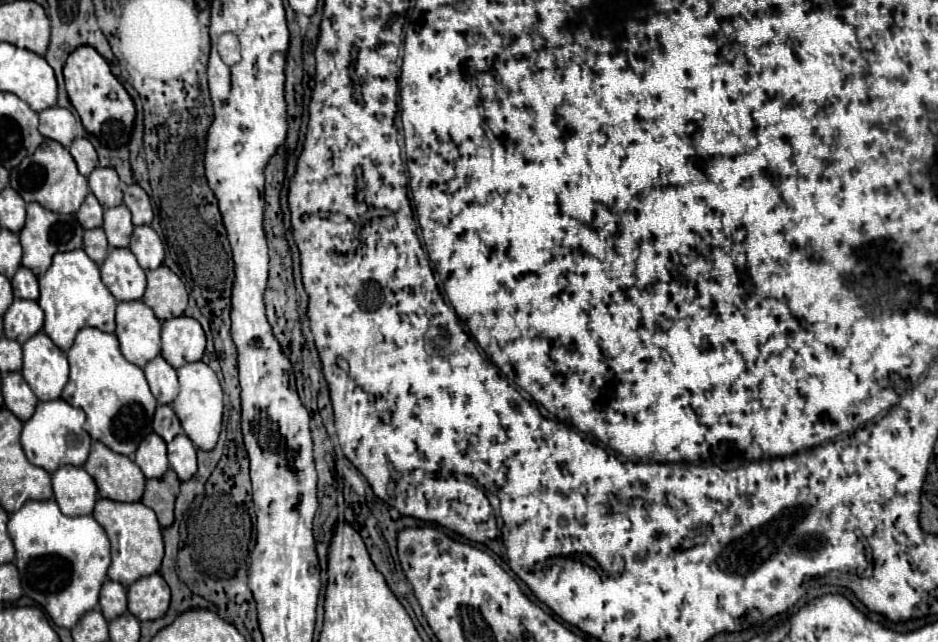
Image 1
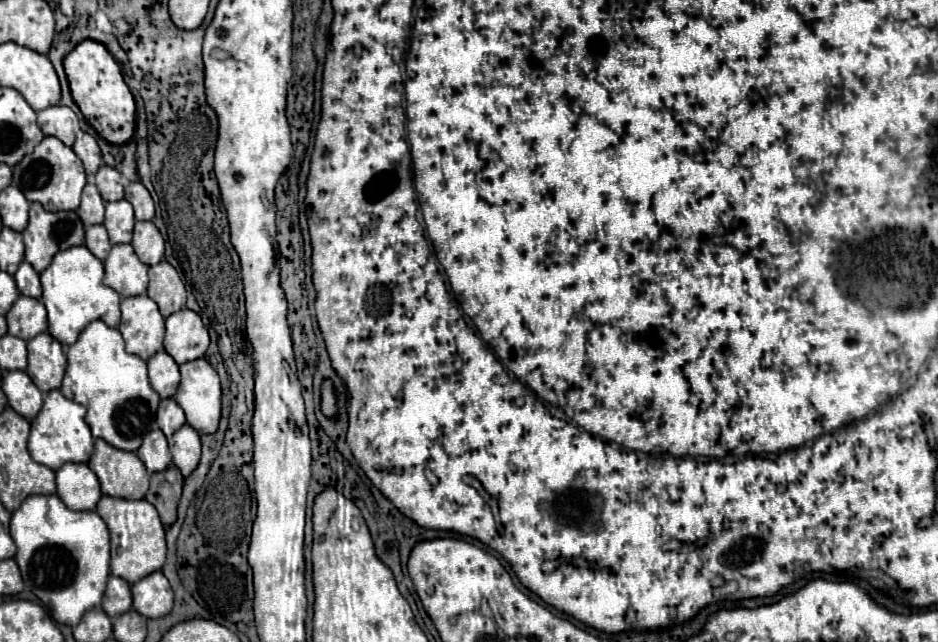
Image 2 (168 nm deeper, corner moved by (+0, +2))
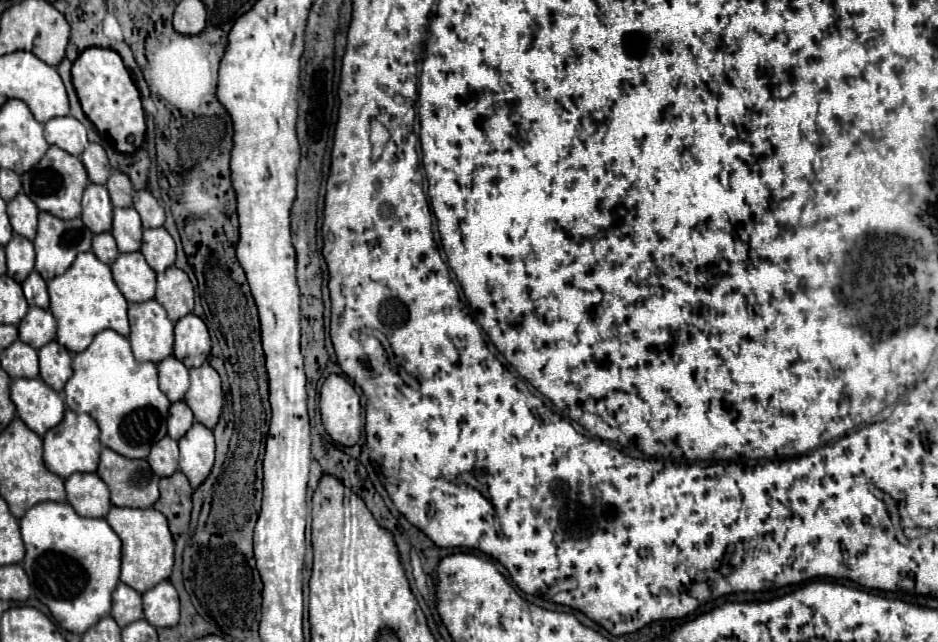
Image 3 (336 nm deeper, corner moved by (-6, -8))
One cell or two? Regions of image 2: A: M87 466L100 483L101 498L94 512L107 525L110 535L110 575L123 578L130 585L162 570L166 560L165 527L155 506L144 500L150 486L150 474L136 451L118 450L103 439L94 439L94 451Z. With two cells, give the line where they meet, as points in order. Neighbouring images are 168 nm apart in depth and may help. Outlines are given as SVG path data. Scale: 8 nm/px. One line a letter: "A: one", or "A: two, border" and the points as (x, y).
A: two, border (102, 495), (106, 494), (125, 499), (143, 499)

